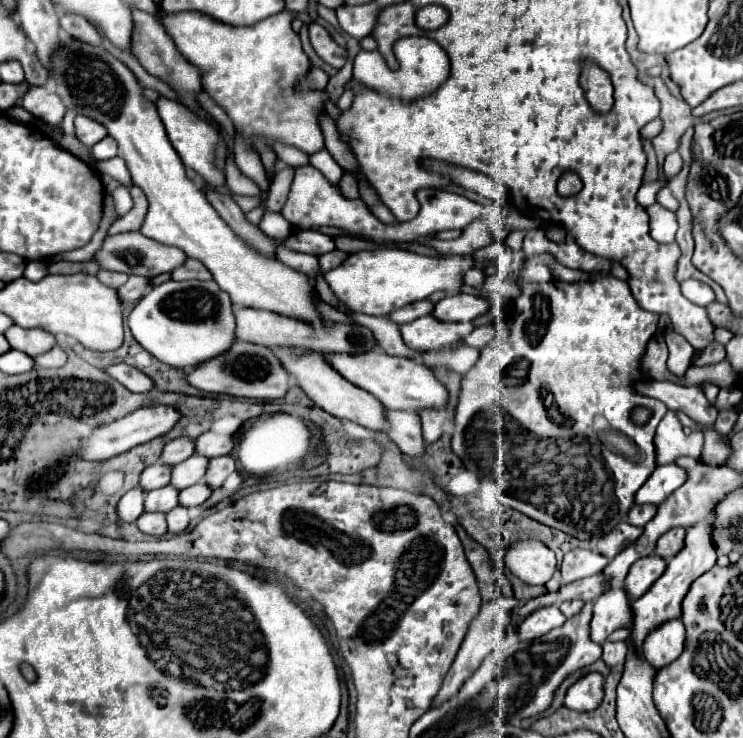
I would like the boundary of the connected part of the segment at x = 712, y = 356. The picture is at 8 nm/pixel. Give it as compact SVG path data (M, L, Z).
M713 342L705 350L693 352L691 366L711 366L711 364L717 364L723 360L725 360L725 346L721 346L719 342Z

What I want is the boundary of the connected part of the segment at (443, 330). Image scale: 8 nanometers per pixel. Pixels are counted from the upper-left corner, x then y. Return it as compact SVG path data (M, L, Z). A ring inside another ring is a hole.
M423 316L409 324L401 324L401 334L409 348L423 352L461 342L473 328L473 322L441 322L435 316Z

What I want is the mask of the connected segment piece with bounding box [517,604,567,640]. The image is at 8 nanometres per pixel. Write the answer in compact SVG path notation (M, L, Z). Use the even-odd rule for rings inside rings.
M553 604L553 606L543 606L539 610L535 610L533 614L529 614L517 628L517 636L519 640L533 640L537 636L547 634L549 630L563 626L567 618L561 614L561 610Z

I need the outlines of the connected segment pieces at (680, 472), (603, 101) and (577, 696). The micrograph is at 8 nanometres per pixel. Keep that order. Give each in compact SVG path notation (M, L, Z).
M665 464L659 466L645 486L635 494L637 504L655 504L659 506L671 492L675 492L685 482L685 470L677 464Z
M583 62L583 70L579 78L585 98L597 112L607 112L613 106L613 86L609 74L591 62Z
M589 672L581 680L577 680L567 696L565 696L565 706L577 712L591 712L601 704L603 698L603 684L605 676L599 672Z

